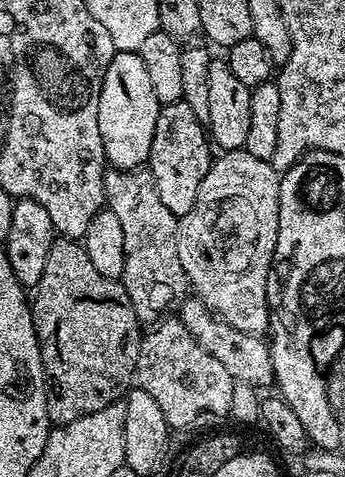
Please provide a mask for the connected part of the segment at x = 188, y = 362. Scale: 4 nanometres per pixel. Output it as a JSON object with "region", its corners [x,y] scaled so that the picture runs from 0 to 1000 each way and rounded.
{"region":[[[519,667],[470,669],[412,702],[391,797],[406,813],[438,826],[438,834],[449,834],[449,843],[461,843],[472,876],[484,876],[501,901],[614,899],[629,893],[614,889],[655,878],[672,860],[681,807],[672,784],[635,751],[600,742],[600,734],[577,725],[565,700],[554,700]]]}

